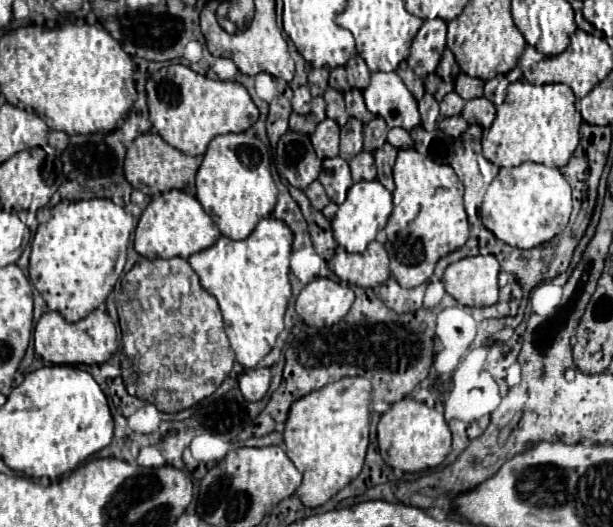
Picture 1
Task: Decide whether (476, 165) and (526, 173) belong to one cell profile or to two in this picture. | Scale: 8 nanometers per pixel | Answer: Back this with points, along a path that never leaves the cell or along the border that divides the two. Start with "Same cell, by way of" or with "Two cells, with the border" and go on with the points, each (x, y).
Two cells, with the border (479, 218), (484, 195), (490, 183), (494, 181), (496, 175), (500, 172), (500, 168)

